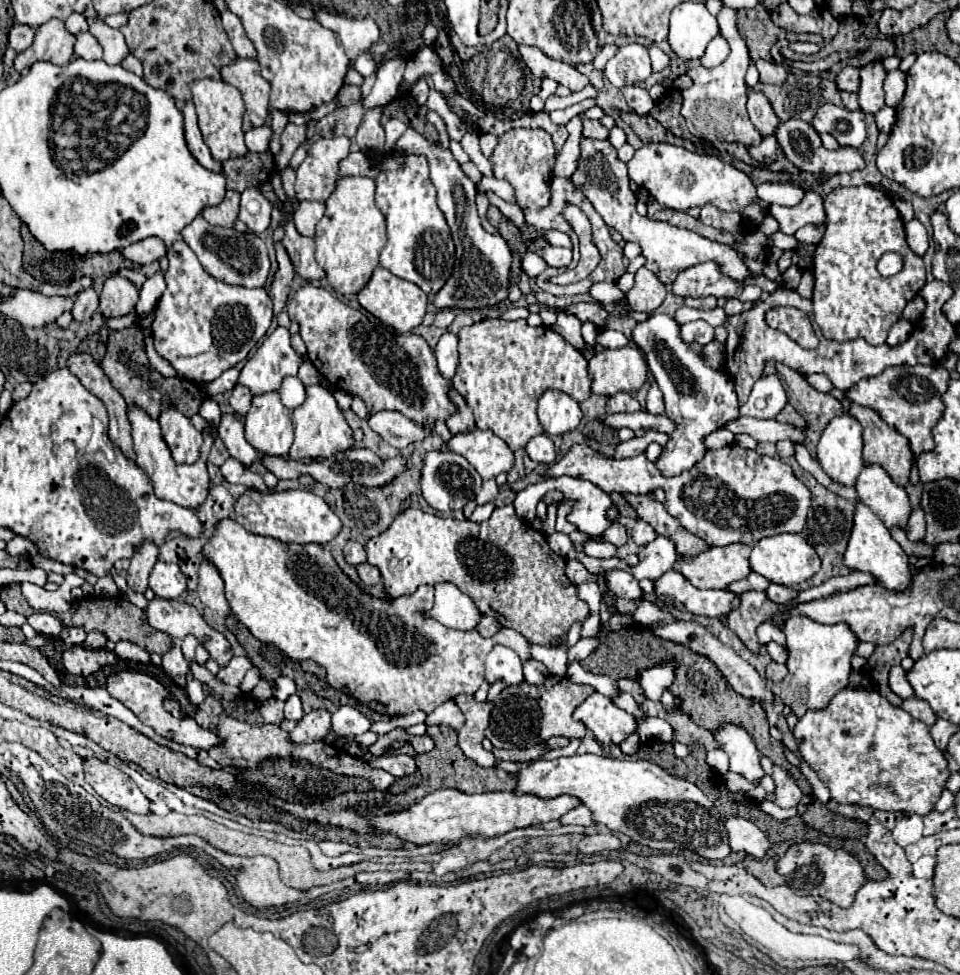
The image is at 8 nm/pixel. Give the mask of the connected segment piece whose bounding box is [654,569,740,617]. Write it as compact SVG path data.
M668 571L654 583L654 593L658 603L674 601L684 607L684 611L704 617L722 617L740 605L738 595L730 591L696 589L678 571Z

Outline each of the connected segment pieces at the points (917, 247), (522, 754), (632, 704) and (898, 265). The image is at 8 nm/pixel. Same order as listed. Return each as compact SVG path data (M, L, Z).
M912 219L906 223L906 241L910 245L910 249L918 255L924 255L928 249L928 233L924 229L924 225L918 219Z
M542 741L540 745L534 745L530 749L516 749L516 751L506 751L506 749L492 749L494 757L500 761L532 761L538 759L542 755L546 755L550 751L548 743Z
M620 691L620 695L616 697L616 699L612 699L618 707L622 707L624 711L628 711L628 713L632 713L634 717L642 717L644 713L642 713L642 709L636 705L636 701L632 699L632 695L628 695L628 693L622 693Z
M890 251L890 253L886 253L886 255L880 257L880 261L878 261L878 271L880 271L884 277L896 275L898 271L902 271L902 263L904 263L902 255Z

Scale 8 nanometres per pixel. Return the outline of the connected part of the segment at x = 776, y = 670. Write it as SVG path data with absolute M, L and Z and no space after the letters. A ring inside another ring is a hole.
M770 663L768 669L766 669L766 679L768 681L782 681L786 675L786 665L780 665L780 663Z

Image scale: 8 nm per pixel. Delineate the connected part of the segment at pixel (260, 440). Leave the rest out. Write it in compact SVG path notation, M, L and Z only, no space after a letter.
M264 393L252 399L252 407L246 413L246 441L258 451L266 455L286 457L292 447L292 423L290 409L282 405L278 393Z

